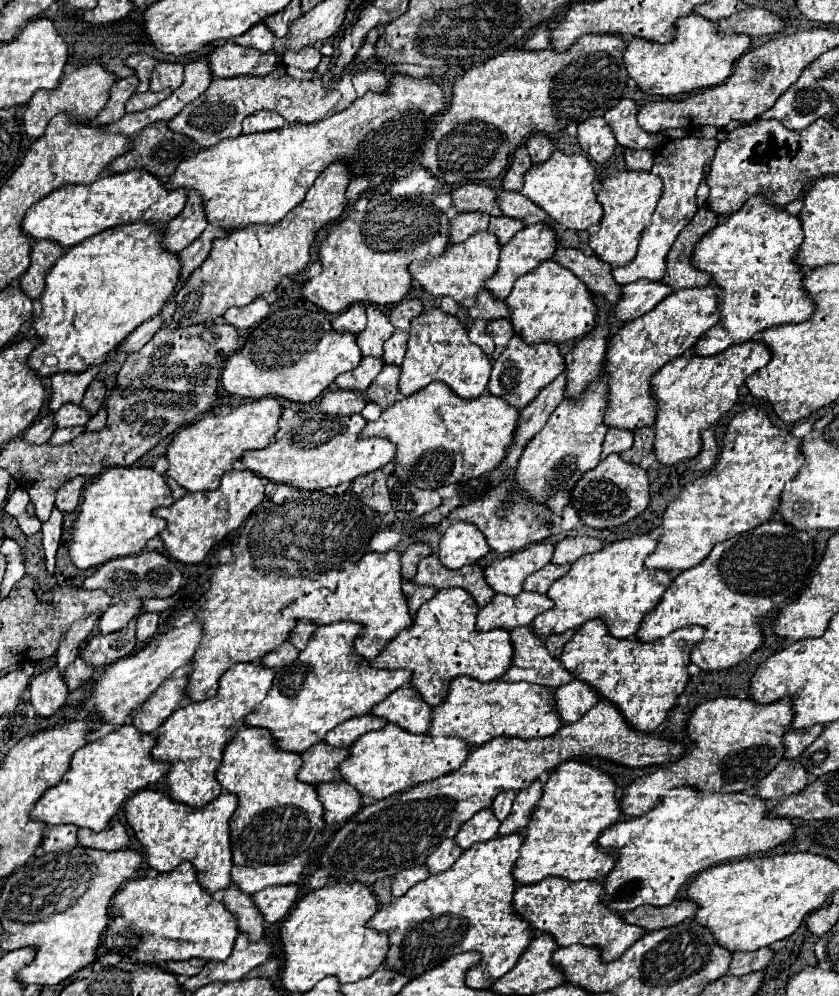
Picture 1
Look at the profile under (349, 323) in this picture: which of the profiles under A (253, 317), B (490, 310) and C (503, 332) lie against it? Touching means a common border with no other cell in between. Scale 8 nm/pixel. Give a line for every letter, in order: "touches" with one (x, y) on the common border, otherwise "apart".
A: apart
B: apart
C: apart

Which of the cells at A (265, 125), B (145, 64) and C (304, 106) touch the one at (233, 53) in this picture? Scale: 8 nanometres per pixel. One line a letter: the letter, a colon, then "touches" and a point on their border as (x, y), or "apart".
A: apart
B: apart
C: touches (247, 75)

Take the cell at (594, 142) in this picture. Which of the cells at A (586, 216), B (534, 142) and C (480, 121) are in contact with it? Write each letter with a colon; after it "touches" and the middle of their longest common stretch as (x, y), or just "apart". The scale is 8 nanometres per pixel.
A: touches (588, 158)
B: apart
C: touches (590, 117)

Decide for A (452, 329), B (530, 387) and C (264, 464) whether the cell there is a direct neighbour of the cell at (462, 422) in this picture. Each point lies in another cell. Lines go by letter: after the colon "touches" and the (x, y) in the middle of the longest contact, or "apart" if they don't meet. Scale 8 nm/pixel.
A: touches (448, 387)
B: touches (503, 399)
C: touches (378, 437)

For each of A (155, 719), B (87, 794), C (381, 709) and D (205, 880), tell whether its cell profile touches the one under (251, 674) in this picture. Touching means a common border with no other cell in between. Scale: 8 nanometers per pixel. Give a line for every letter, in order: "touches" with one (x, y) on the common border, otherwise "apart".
A: touches (168, 716)
B: touches (157, 759)
C: apart
D: touches (191, 805)

